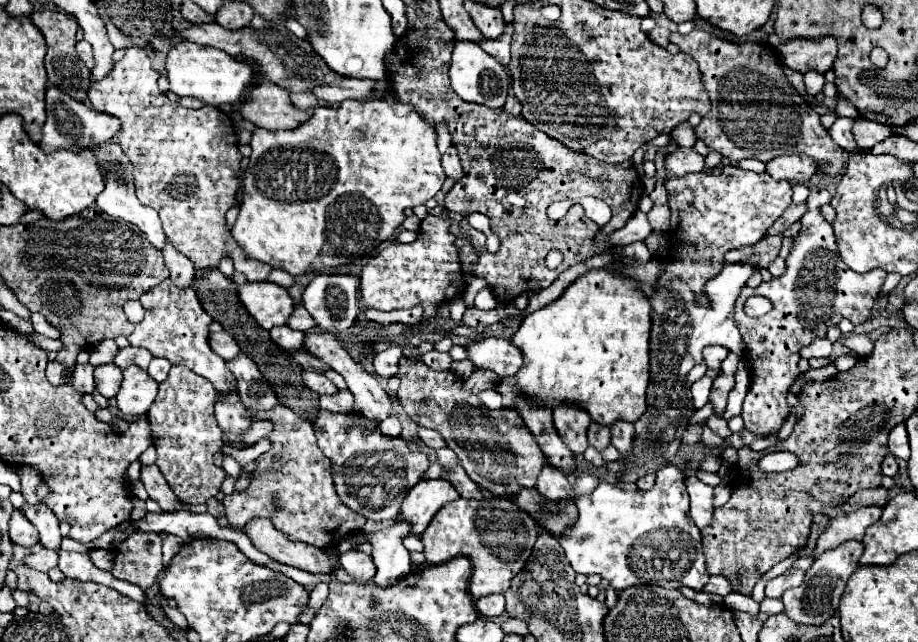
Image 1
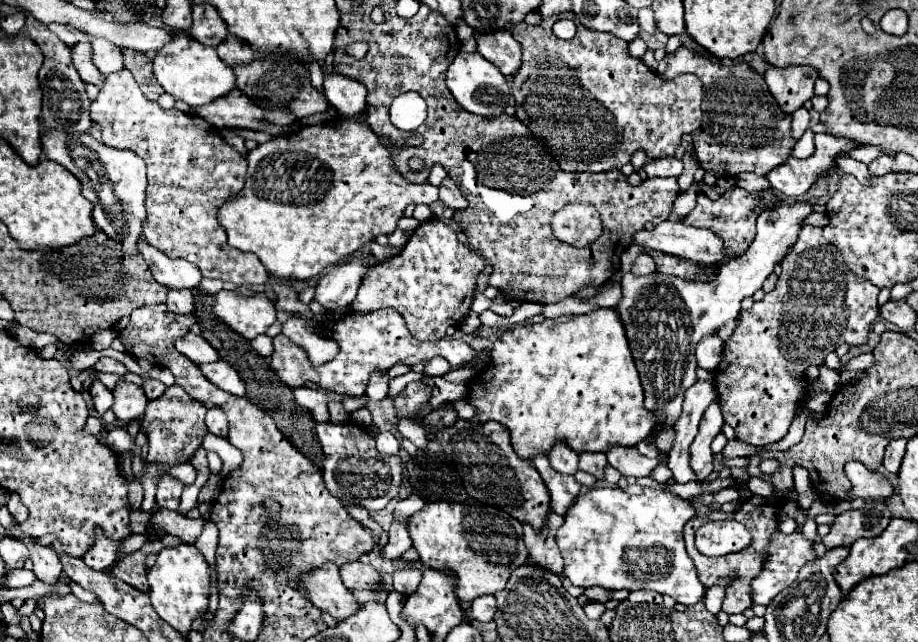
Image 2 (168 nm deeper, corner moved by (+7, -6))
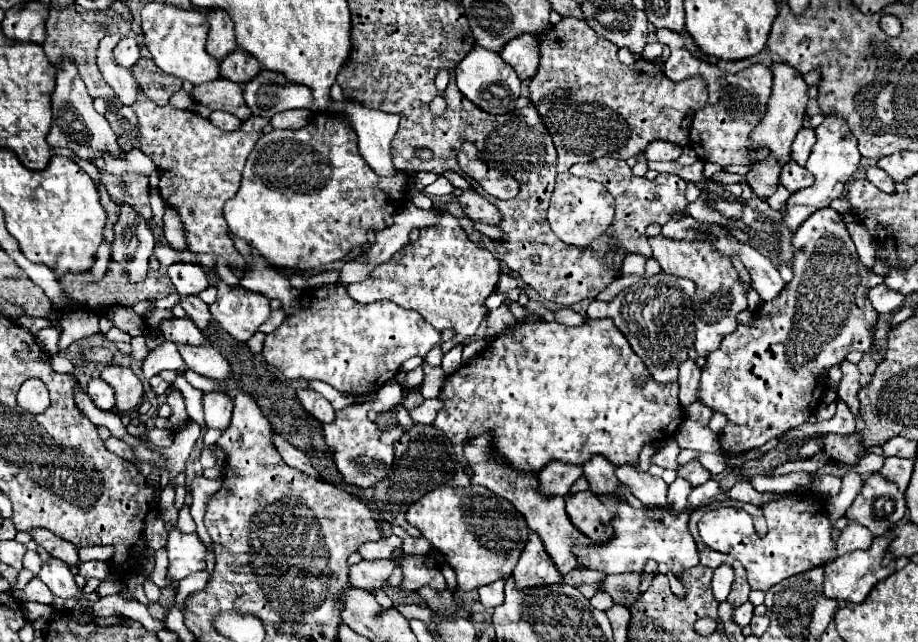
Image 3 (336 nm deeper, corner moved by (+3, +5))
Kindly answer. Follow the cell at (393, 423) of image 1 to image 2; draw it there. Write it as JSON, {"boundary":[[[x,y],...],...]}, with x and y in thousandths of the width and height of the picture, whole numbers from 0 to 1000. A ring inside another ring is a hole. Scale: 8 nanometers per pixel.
{"boundary":[[[413,674],[410,682],[410,698],[415,709],[432,709],[437,699],[436,687],[423,674]]]}

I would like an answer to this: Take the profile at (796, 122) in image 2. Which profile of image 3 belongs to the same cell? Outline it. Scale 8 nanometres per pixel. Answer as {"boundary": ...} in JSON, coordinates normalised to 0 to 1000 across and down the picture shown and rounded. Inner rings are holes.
{"boundary":[[[874,199],[863,224],[863,249],[871,259],[878,259],[878,249],[882,243],[882,234],[887,227],[889,215],[887,215],[887,206],[885,199]]]}

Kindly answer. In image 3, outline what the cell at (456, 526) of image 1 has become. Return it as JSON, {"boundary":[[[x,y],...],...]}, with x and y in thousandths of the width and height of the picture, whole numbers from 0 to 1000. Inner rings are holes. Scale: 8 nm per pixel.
{"boundary":[[[484,757],[471,763],[444,791],[442,810],[484,863],[499,897],[499,916],[505,922],[553,900],[575,841],[571,804],[553,779],[536,769],[527,757],[510,757],[505,763]]]}

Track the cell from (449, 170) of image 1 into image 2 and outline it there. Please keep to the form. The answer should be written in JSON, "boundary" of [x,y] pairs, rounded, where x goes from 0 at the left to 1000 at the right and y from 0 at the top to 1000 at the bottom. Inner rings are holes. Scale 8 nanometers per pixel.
{"boundary":[[[486,276],[479,288],[479,313],[495,329],[510,322],[510,313],[505,310],[505,304],[501,301],[501,294],[495,288],[495,282],[490,276]]]}

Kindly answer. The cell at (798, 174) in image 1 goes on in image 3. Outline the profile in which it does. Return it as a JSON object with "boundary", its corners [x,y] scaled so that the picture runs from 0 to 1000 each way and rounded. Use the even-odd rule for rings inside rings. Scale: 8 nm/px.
{"boundary":[[[858,252],[858,255],[852,262],[850,287],[856,290],[861,302],[865,302],[865,299],[869,299],[869,296],[874,296],[874,293],[885,290],[885,283],[887,283],[885,271],[882,271],[878,262],[869,259],[867,252]]]}

